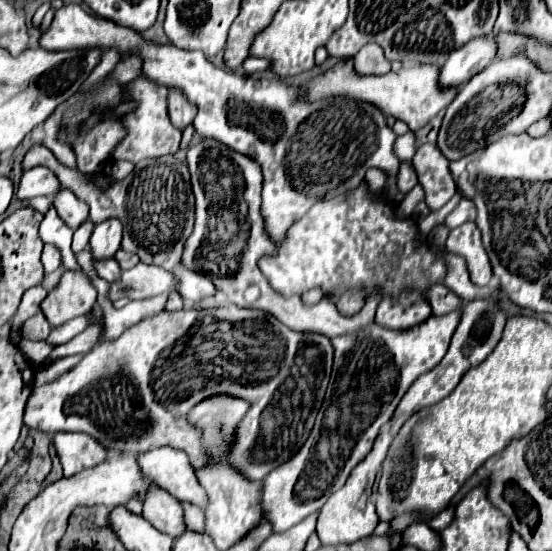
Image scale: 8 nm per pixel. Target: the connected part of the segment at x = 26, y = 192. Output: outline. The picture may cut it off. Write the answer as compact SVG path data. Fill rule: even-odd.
M38 166L38 168L32 168L32 170L24 172L16 196L20 200L30 200L30 198L36 198L36 196L52 198L58 190L60 190L58 178L54 174L50 174L48 168Z

